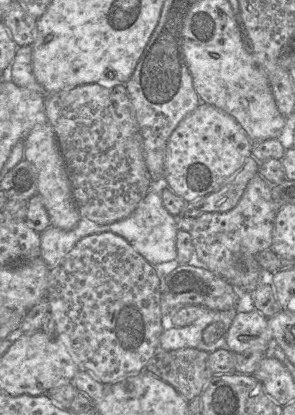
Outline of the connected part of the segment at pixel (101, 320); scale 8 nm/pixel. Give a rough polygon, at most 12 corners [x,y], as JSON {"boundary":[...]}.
{"boundary":[[120,235],[50,269],[56,334],[105,386],[145,370],[161,280]]}

